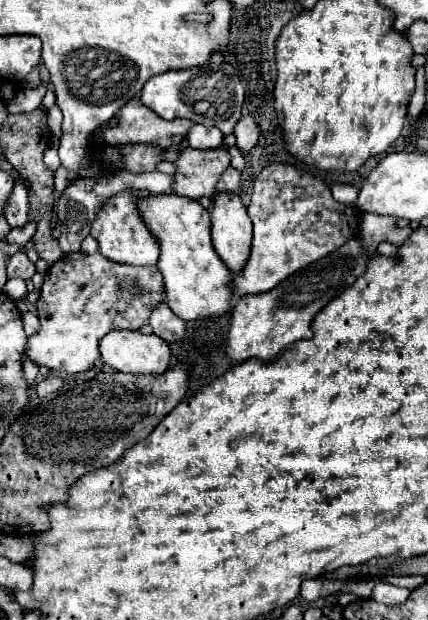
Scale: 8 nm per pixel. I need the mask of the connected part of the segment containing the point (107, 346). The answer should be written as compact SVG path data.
M110 330L100 340L102 362L120 372L142 372L142 374L158 374L170 366L172 352L168 344L156 334L142 334L138 330Z

